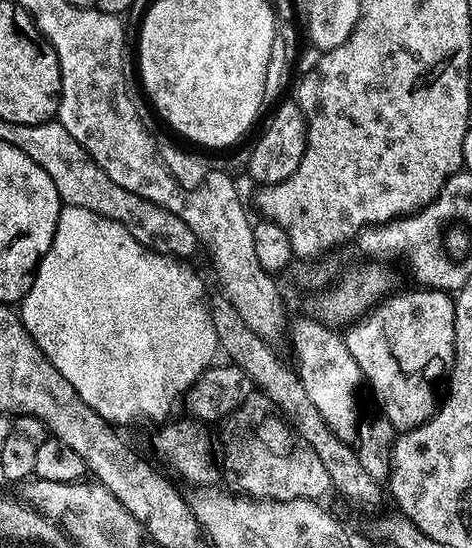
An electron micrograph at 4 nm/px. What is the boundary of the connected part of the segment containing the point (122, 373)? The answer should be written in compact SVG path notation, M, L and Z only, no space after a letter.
M75 205L62 206L52 239L52 247L48 247L48 251L38 262L38 268L32 274L30 287L20 302L20 316L24 327L30 332L40 351L44 351L52 367L56 367L56 371L60 371L60 375L64 375L64 379L68 379L68 383L76 387L80 399L84 399L84 403L88 403L88 407L96 410L105 421L119 423L118 421L130 421L133 417L147 417L150 421L158 421L157 423L165 422L171 416L169 415L170 404L173 403L174 397L181 398L193 385L194 380L215 360L214 353L219 352L219 347L216 327L212 327L206 285L186 265L189 264L183 263L177 257L144 247L123 225L96 211L88 211L84 207Z

